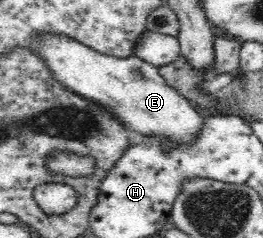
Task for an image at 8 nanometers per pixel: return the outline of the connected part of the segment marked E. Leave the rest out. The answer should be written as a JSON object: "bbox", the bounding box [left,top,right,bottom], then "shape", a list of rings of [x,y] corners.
{"bbox":[29,32,203,146],"shape":[[[58,32],[31,34],[29,50],[45,63],[55,81],[75,95],[103,105],[125,129],[143,136],[164,136],[174,142],[174,146],[197,137],[203,117],[191,107],[187,98],[166,83],[159,68],[134,54],[123,58],[101,54]]]}

